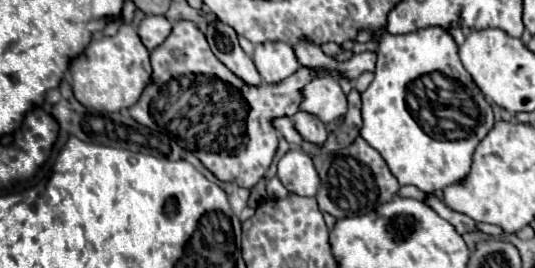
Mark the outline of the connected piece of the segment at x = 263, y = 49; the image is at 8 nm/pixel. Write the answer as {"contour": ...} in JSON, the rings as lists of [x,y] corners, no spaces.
{"contour":[[[263,42],[255,46],[253,62],[267,84],[277,84],[301,68],[293,48],[285,42]]]}

